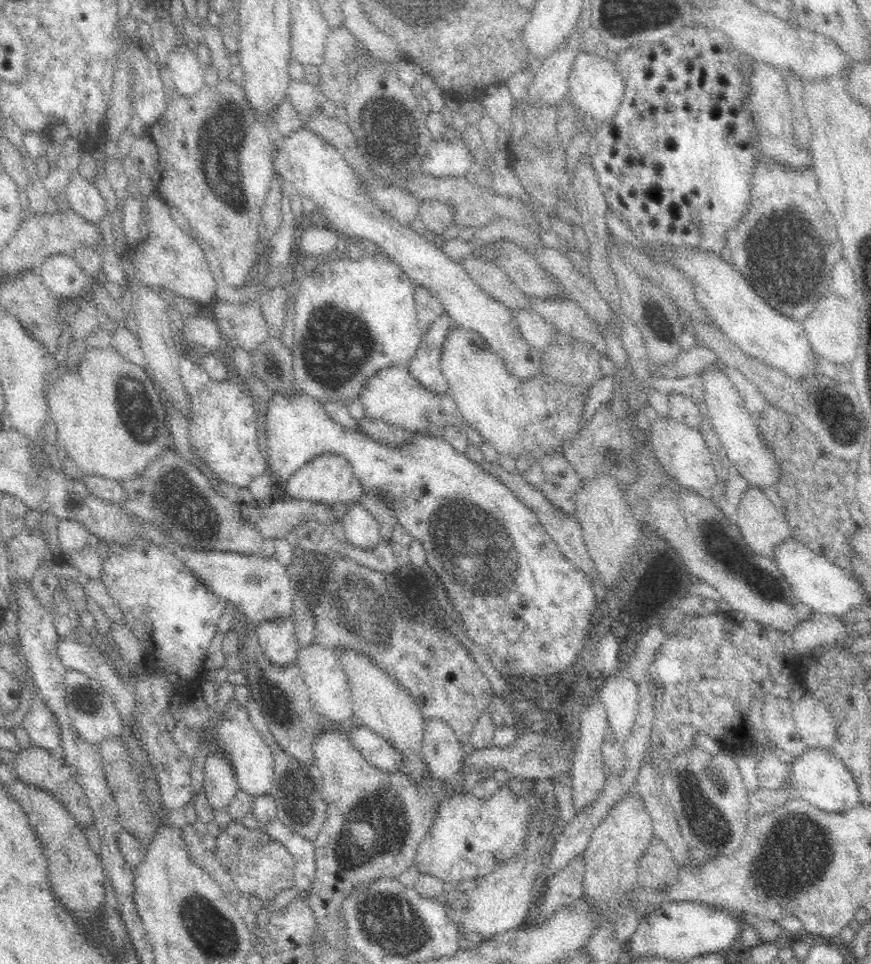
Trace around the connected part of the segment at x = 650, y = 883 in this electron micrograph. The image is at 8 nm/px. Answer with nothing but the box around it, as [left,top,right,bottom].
[636,837,678,892]

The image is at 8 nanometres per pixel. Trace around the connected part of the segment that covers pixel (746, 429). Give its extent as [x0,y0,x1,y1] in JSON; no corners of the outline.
[702,368,780,489]

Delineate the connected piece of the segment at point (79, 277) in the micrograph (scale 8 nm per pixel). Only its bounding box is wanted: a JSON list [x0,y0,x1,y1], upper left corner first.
[38,254,88,298]

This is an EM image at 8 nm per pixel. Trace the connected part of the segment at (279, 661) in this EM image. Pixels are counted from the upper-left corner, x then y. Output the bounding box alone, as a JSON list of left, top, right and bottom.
[255,618,301,666]

